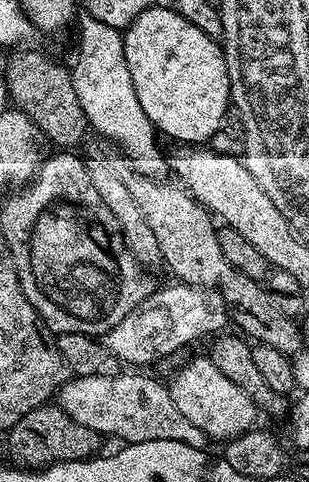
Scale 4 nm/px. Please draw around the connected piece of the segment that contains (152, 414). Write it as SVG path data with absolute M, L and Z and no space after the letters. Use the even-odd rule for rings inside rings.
M121 372L114 376L75 376L58 391L58 405L78 424L101 436L109 434L121 438L121 443L146 440L178 440L190 448L205 449L210 439L202 428L194 428L178 408L174 408L171 389L156 378L147 378L144 372ZM128 373L128 374L127 374Z

